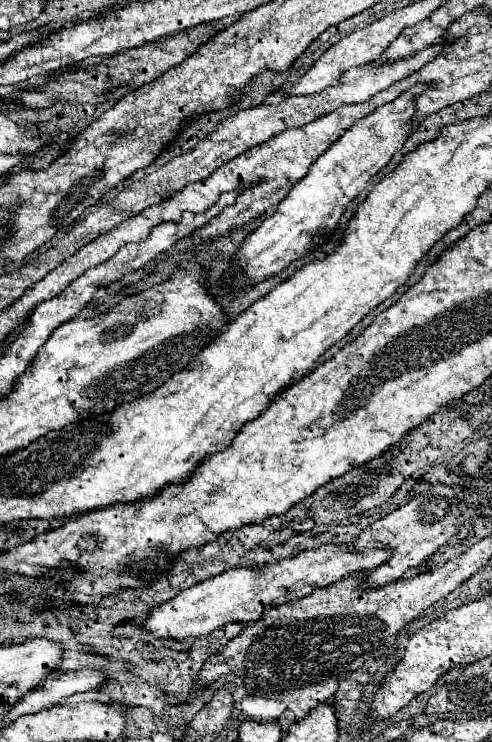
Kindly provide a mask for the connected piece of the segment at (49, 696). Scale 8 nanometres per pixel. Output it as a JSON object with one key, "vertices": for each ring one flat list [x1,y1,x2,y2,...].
{"vertices":[[78,669,70,673,54,673,44,681,44,685,32,689,24,701,16,703,6,715,6,719,2,721,2,725,10,725,14,719,26,713,38,713,42,709,58,705,76,693,92,691,94,687,100,687,102,683,104,683,104,677,98,669]]}

